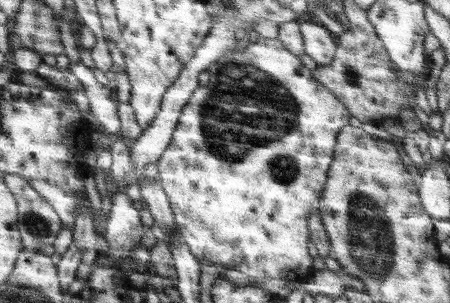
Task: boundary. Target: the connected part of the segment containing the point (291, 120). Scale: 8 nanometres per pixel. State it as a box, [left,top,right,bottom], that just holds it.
[157,29,352,282]

